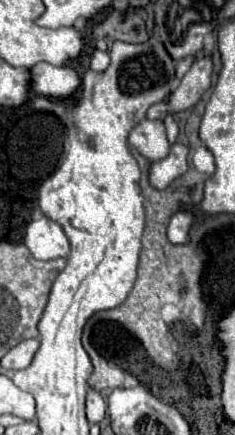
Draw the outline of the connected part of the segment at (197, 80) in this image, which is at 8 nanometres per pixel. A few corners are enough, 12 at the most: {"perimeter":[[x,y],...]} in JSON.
{"perimeter":[[194,61],[180,85],[146,117],[164,119],[186,111],[210,87],[212,61]]}

